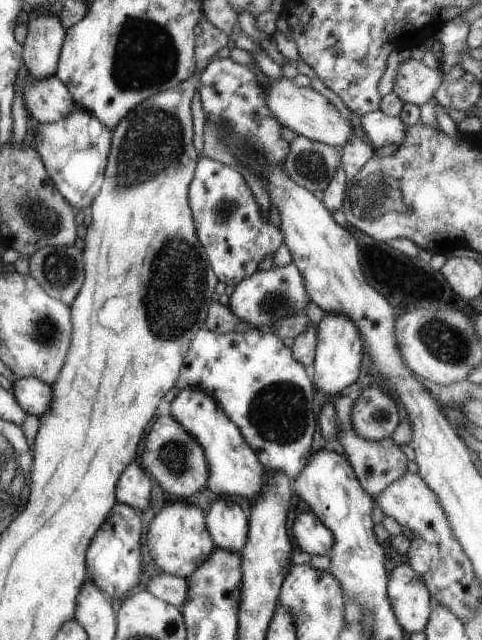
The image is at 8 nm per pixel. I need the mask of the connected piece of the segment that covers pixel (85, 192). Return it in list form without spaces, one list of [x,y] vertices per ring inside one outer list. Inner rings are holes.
[[[76,104],[74,110],[62,120],[40,124],[35,137],[37,141],[33,148],[40,155],[64,202],[67,202],[75,212],[91,207],[104,182],[112,144],[112,131]]]

